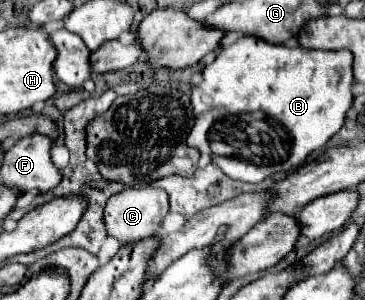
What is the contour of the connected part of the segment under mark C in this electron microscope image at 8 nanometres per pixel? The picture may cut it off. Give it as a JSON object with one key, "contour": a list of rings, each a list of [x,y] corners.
{"contour":[[[154,186],[124,188],[122,192],[114,194],[108,200],[104,210],[104,222],[110,236],[118,238],[122,244],[128,244],[156,234],[166,214],[168,214],[168,194],[162,188],[154,188]]]}

